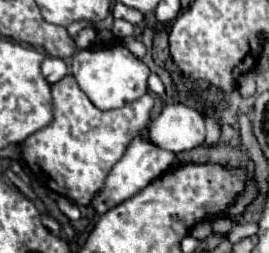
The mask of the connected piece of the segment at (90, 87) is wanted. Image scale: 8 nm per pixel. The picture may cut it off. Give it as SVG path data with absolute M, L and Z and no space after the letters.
M112 45L104 49L82 49L72 57L72 75L76 77L80 89L88 99L102 111L120 109L126 103L140 99L148 93L148 75L150 69L132 55L124 45Z

